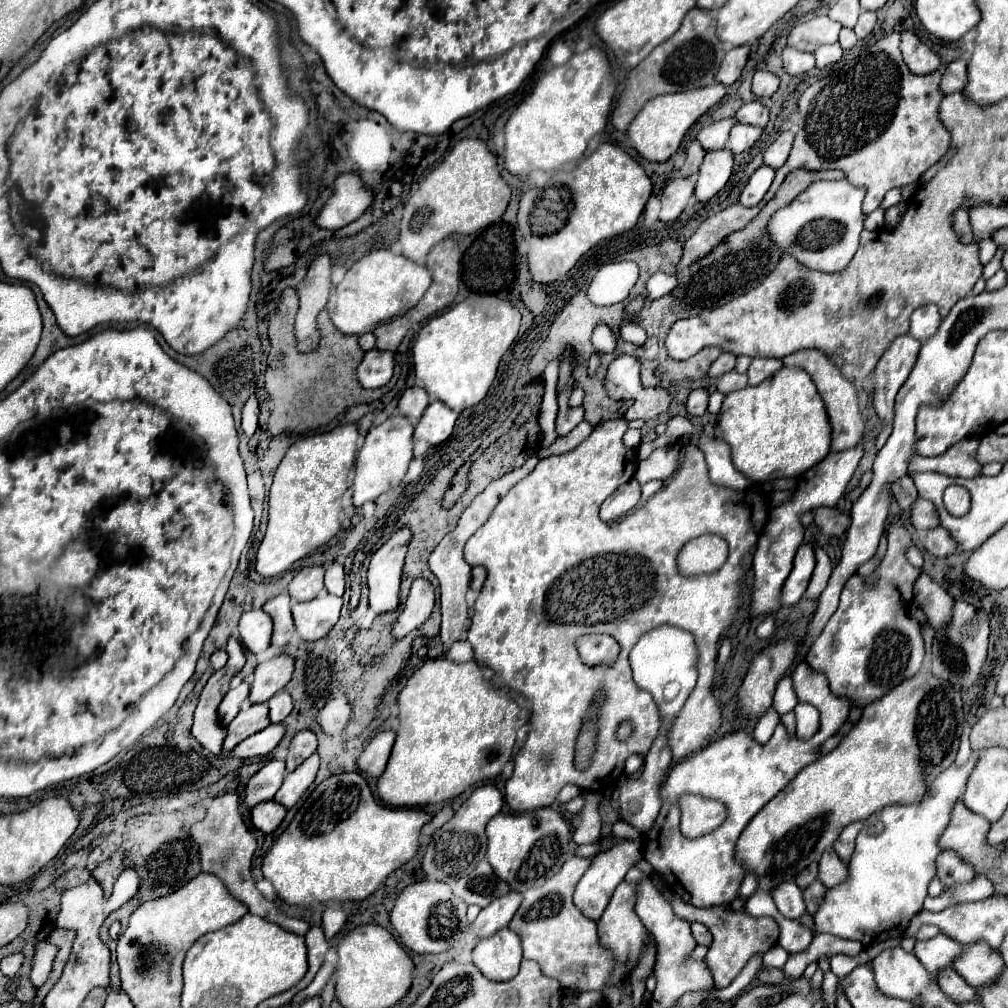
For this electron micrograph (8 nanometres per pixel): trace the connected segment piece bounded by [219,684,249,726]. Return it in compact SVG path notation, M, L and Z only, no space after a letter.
M241 684L237 688L231 688L223 702L219 704L219 718L221 718L221 724L223 726L229 726L229 722L239 714L241 710L241 702L249 696L249 684Z

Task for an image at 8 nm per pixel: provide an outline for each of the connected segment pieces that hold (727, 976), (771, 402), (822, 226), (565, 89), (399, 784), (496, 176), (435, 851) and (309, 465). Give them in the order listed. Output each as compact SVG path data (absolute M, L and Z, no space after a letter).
M677 894L667 898L673 912L687 920L687 922L701 922L709 928L709 932L713 934L713 944L705 956L705 962L713 974L715 980L715 988L727 988L735 976L743 970L743 966L749 962L749 958L757 952L767 952L771 946L775 946L777 942L777 922L771 916L761 916L755 918L743 910L735 912L729 906L713 906L713 908L695 908L685 904Z
M783 366L759 386L727 394L719 412L719 438L731 446L735 468L753 482L799 478L829 454L831 426L825 404L811 376L795 366Z
M847 180L835 182L813 182L805 192L801 192L791 204L777 210L769 224L769 240L779 248L781 254L791 254L809 270L819 272L841 272L857 252L859 234L863 230L861 202L865 198L865 188L857 188Z
M599 48L575 54L567 64L549 70L505 124L505 170L525 178L533 170L557 170L581 158L587 142L605 128L613 94L609 60Z
M433 658L433 660L427 660L409 680L407 680L407 686L399 692L397 696L397 706L399 706L399 730L397 730L397 738L395 738L395 744L393 744L393 750L391 750L391 756L389 756L389 762L387 762L387 768L385 772L377 778L377 796L389 804L389 806L425 806L425 804L435 804L435 802L441 802L441 800L451 800L459 794L463 794L467 788L471 788L473 784L481 782L481 780L491 780L495 778L503 764L511 758L511 752L513 752L513 744L515 744L515 732L519 726L523 726L527 722L527 716L529 716L529 710L521 708L515 700L511 700L507 696L505 690L501 688L491 688L485 680L483 680L483 674L481 674L481 668L477 666L477 662L465 662L465 664L457 664L457 662L451 662L447 658Z
M465 138L465 140L457 142L453 146L453 150L449 152L449 156L423 180L423 184L419 186L419 190L405 204L403 220L401 220L401 228L399 228L401 254L405 258L409 258L409 260L423 262L423 258L427 256L427 252L437 242L441 242L441 240L445 240L449 236L469 236L469 234L477 234L479 230L495 224L503 216L509 198L511 198L511 188L503 180L501 172L497 170L497 160L487 150L485 142L481 142L477 138Z
M483 784L475 788L471 796L455 812L455 816L433 834L423 858L423 872L427 874L427 878L449 884L457 880L457 876L467 876L469 872L473 872L473 868L485 858L487 850L485 826L495 814L501 812L501 806L503 806L503 794L493 784Z
M345 424L325 434L307 436L289 446L273 476L267 532L257 550L255 570L263 578L281 574L305 554L327 544L339 532L341 496L347 490L347 476L355 460L355 440L357 426Z

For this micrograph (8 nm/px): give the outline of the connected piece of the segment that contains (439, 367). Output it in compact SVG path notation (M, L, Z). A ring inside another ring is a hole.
M471 294L463 302L445 310L443 314L433 316L421 328L419 336L411 346L417 384L425 388L431 400L441 400L445 406L449 406L455 412L461 412L465 408L479 404L495 380L501 356L509 350L509 346L517 338L519 322L521 322L519 310L495 294Z

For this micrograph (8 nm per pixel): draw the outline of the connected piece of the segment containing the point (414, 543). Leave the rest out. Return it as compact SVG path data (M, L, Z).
M445 466L443 470L439 470L439 474L427 484L427 488L411 502L411 506L405 510L405 514L399 518L399 526L407 524L413 532L413 538L409 542L409 552L407 552L407 558L405 558L405 576L407 578L417 578L417 576L423 576L423 578L429 578L435 586L437 586L437 578L433 576L433 572L429 570L429 564L427 564L427 558L429 554L433 552L433 548L441 542L441 538L449 532L449 520L447 520L447 510L441 506L441 498L437 498L437 484L451 484L453 480L453 474L455 470L451 470L451 466Z

